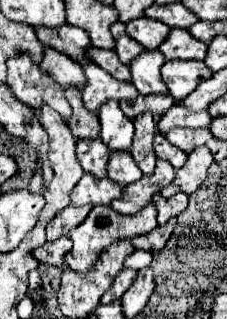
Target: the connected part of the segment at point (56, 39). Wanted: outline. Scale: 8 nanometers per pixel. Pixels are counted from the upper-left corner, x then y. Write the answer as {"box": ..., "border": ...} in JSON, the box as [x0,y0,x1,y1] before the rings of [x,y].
{"box":[35,23,91,63],"border":[[[65,23],[65,27],[59,27],[57,31],[49,31],[49,27],[35,27],[35,33],[43,45],[49,45],[57,51],[63,51],[79,63],[89,61],[85,55],[85,49],[91,41],[89,41],[89,35],[85,29],[71,27]]]}

